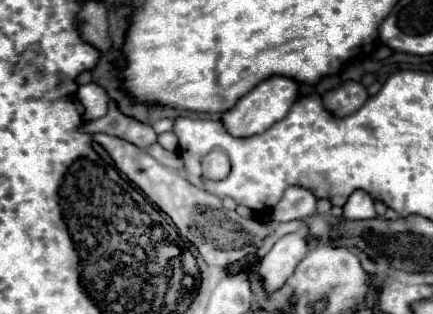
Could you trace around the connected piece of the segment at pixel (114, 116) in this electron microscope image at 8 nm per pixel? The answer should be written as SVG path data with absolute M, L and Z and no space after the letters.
M113 100L109 104L109 112L103 118L91 120L89 124L85 124L83 130L93 132L93 134L103 132L109 136L117 136L117 138L123 138L123 140L139 146L139 148L147 148L149 144L153 144L157 140L153 126L143 124L131 116L125 116Z

